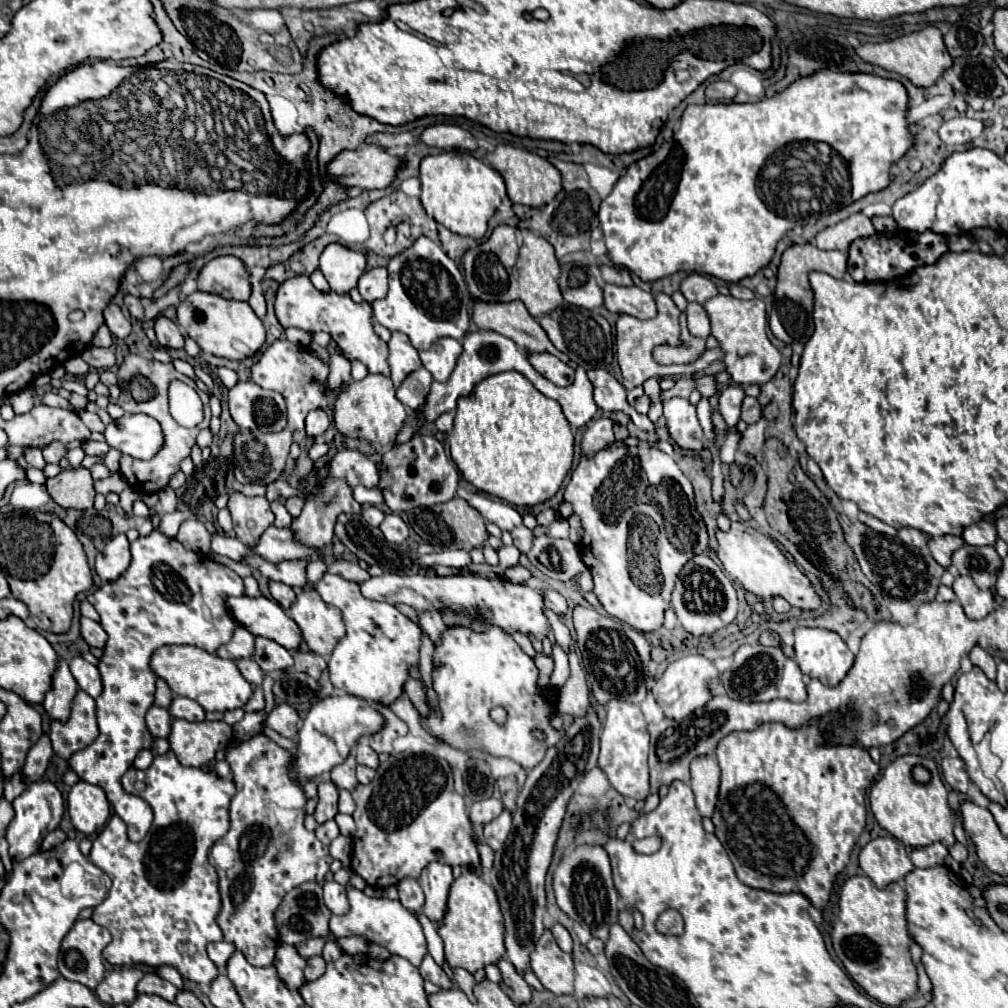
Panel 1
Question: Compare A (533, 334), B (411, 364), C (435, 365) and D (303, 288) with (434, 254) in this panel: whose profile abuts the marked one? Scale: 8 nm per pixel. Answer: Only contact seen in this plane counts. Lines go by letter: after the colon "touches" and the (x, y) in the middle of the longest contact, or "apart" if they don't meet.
A: touches (470, 314)
B: touches (407, 337)
C: touches (441, 338)
D: touches (372, 313)

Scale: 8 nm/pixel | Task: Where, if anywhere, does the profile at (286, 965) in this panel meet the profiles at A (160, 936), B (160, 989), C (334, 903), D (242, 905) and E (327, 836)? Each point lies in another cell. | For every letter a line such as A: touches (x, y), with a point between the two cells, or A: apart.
A: apart
B: apart
C: apart
D: touches (275, 953)
E: apart

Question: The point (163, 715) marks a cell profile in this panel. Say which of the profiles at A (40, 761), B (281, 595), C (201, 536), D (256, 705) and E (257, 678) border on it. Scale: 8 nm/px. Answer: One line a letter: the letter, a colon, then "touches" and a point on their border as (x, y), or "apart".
A: apart
B: apart
C: apart
D: apart
E: apart

